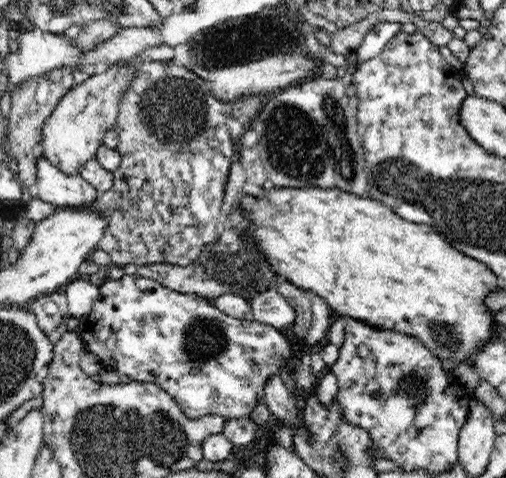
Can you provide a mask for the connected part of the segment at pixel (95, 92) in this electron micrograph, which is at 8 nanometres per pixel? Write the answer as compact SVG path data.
M110 65L102 74L93 75L82 84L74 85L55 106L44 125L44 157L60 171L79 175L81 166L97 156L106 131L118 119L118 98L133 82L135 69L132 66Z

